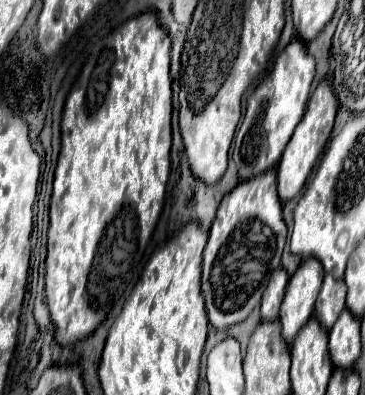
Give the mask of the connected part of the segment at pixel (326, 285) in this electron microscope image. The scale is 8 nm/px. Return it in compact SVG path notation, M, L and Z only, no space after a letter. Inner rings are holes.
M326 273L320 295L316 299L314 315L320 319L320 323L330 329L334 325L334 319L338 319L340 311L346 307L346 285L342 279L334 279L330 273Z

